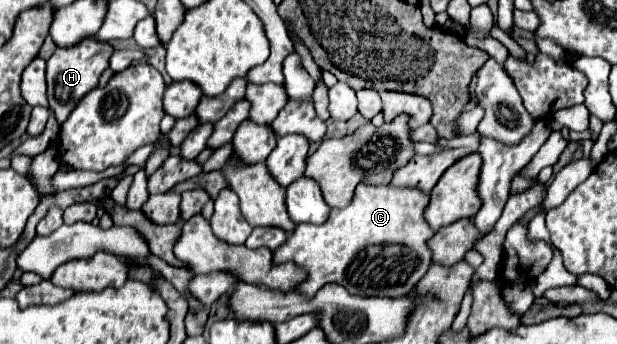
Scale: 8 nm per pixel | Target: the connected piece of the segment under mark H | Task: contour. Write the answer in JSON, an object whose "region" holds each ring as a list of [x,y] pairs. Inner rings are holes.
{"region":[[[93,36],[81,40],[75,46],[57,48],[53,52],[53,56],[47,60],[47,100],[59,124],[71,114],[77,102],[97,86],[99,76],[109,66],[109,58],[113,52],[115,48],[111,44],[101,44],[99,40],[93,40]]]}

